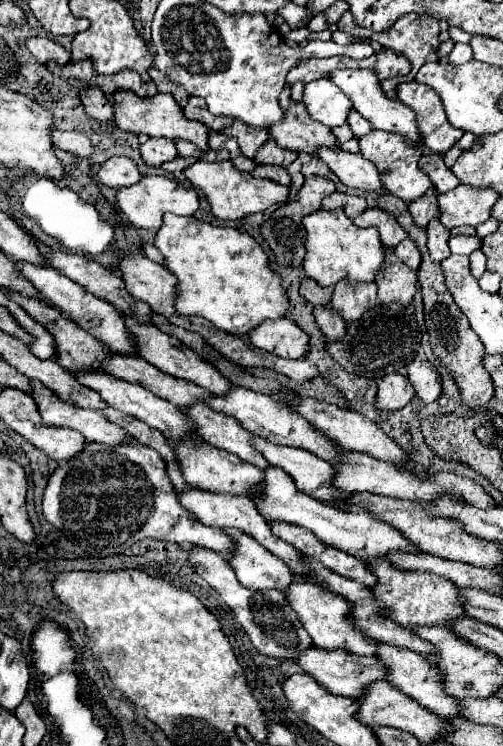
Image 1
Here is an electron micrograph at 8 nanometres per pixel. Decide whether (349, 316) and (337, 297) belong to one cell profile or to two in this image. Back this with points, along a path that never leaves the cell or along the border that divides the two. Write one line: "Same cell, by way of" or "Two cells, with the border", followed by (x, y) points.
Same cell, by way of (347, 305)

